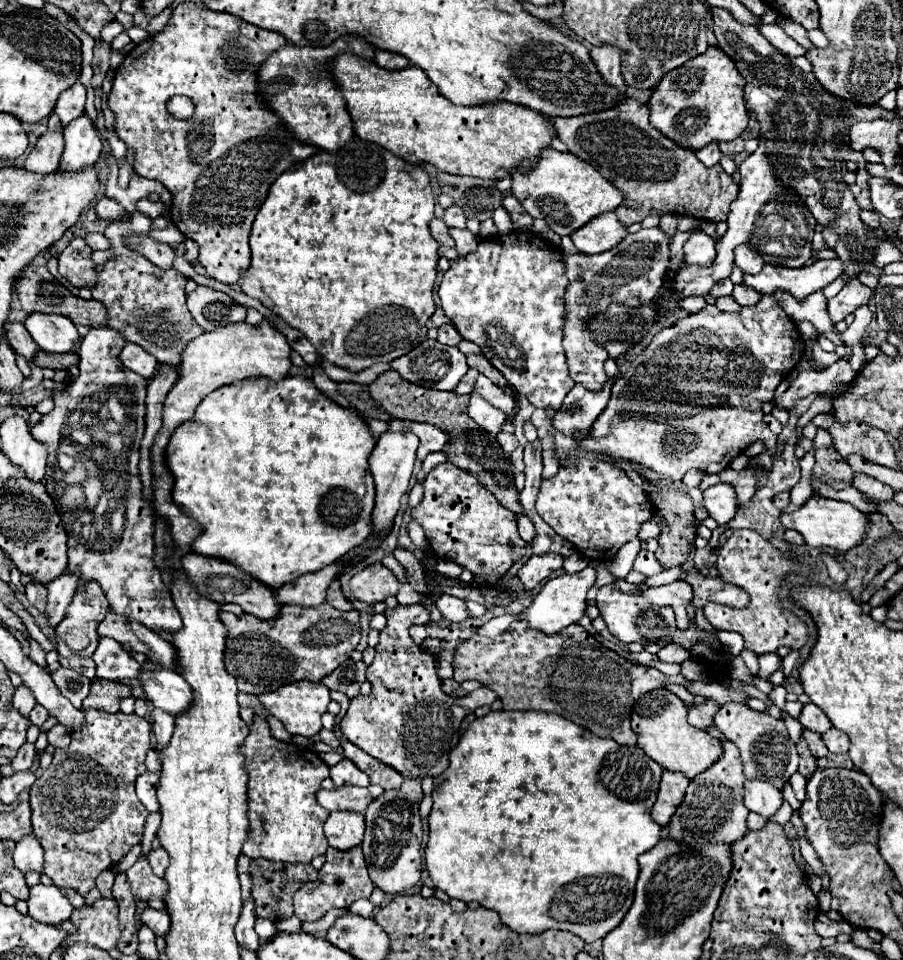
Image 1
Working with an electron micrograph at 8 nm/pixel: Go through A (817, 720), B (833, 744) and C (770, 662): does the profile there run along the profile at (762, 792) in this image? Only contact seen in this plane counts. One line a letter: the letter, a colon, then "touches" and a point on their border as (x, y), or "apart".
A: apart
B: apart
C: apart

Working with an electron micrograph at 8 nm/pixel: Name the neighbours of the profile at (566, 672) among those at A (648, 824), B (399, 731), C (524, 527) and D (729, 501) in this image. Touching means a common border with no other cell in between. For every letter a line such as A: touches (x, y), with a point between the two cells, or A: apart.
A: touches (573, 722)
B: touches (491, 690)
C: apart
D: apart

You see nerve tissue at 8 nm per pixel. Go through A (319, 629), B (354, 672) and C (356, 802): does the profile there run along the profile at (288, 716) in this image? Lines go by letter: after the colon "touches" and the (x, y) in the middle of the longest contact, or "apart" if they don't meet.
A: touches (290, 682)
B: touches (325, 685)
C: apart

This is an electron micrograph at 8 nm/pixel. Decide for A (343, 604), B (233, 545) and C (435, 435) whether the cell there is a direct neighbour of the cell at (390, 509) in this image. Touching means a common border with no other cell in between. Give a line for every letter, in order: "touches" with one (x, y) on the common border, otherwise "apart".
A: apart
B: touches (374, 486)
C: touches (409, 432)

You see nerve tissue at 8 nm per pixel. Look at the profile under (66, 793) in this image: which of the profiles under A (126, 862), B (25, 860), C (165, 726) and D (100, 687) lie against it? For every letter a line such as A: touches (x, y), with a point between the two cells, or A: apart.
A: touches (127, 853)
B: touches (43, 850)
C: touches (151, 734)
D: touches (102, 710)

